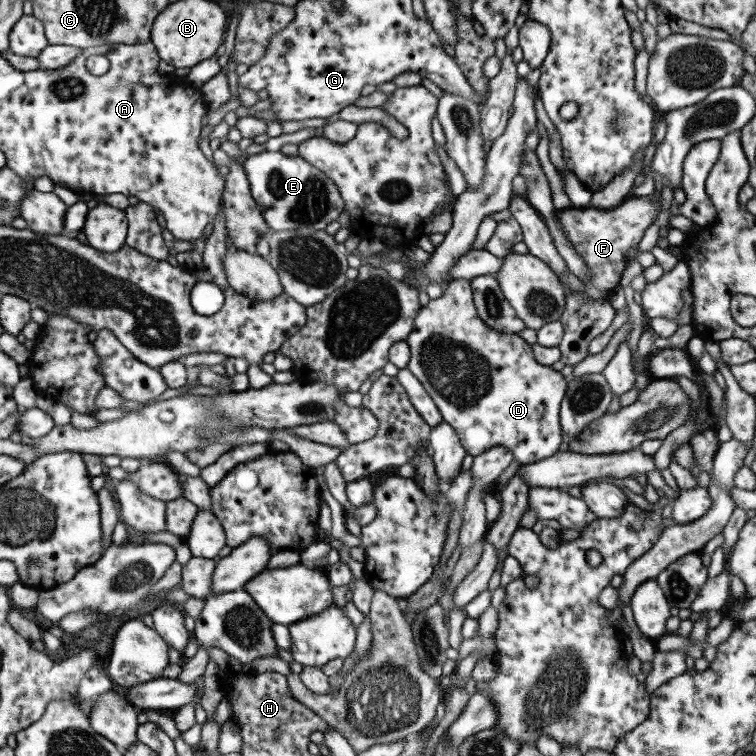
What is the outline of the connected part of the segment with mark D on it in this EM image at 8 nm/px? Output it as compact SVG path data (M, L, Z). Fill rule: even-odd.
M450 279L441 296L420 306L404 341L410 352L406 368L415 376L456 435L469 456L501 446L512 452L519 464L537 462L565 447L560 430L559 410L567 386L566 379L550 366L543 366L532 356L531 345L513 333L500 333L489 328L479 318L472 301L470 282Z

